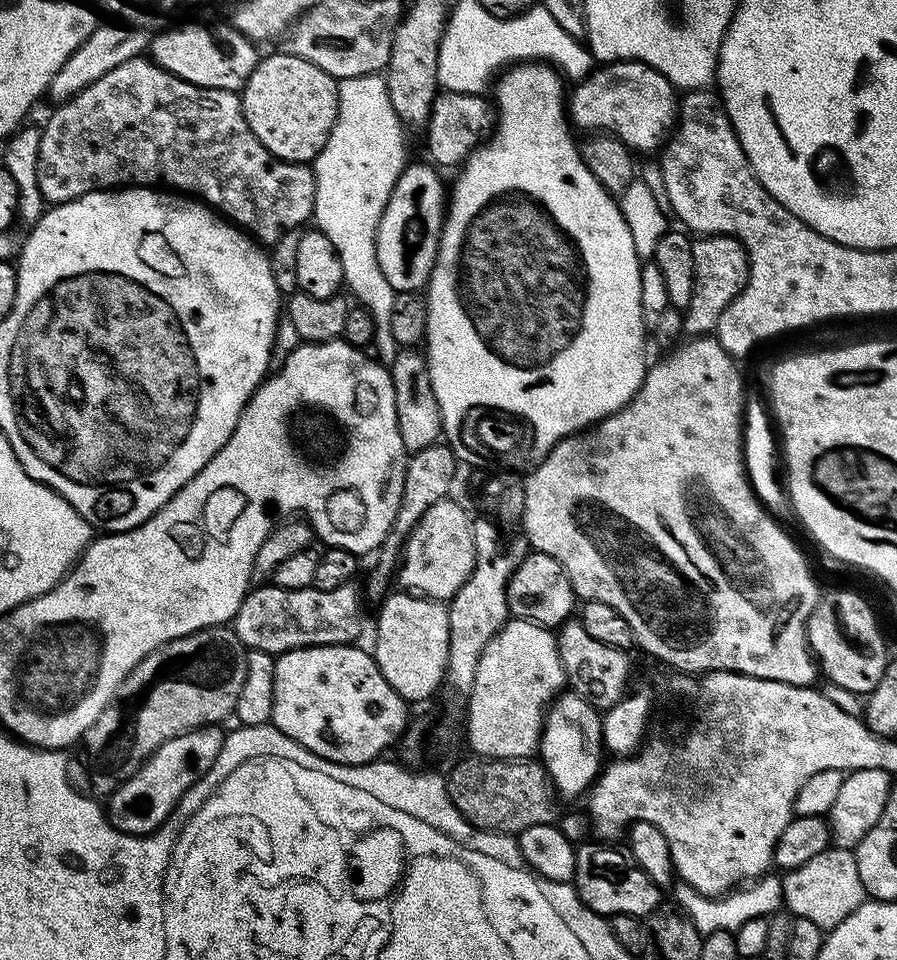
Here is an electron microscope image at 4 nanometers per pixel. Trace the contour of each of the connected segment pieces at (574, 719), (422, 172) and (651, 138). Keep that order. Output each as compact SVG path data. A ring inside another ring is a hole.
M571 690L557 695L544 717L538 749L538 759L548 771L557 797L572 800L575 796L583 797L591 789L602 771L600 752L603 743L602 716L598 709Z
M409 163L398 182L394 182L386 210L382 210L376 231L378 266L382 266L386 282L396 293L420 292L436 265L446 215L446 184L440 181L439 174L431 163Z
M637 60L605 63L573 88L566 100L571 123L577 129L592 128L588 130L614 135L636 154L655 153L669 139L670 129L678 119L678 96L672 83L658 70Z

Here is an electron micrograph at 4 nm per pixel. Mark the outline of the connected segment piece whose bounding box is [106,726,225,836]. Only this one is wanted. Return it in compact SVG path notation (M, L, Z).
M205 726L178 734L178 738L170 738L170 742L158 746L156 753L107 801L106 815L114 827L132 836L146 836L156 831L176 808L182 794L214 766L214 758L218 758L218 750L222 750L224 733L223 727Z

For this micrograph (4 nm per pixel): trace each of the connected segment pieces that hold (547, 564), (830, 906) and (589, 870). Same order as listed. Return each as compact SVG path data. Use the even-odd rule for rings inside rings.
M529 551L529 556L519 561L517 568L509 578L505 596L508 599L508 611L515 619L529 620L541 624L544 628L559 629L565 620L573 615L578 604L576 591L572 588L566 570L550 554Z
M831 847L794 871L783 875L785 909L817 923L825 932L832 931L867 899L867 892L858 875L855 853L851 849Z
M581 843L576 849L576 875L574 887L580 900L590 910L600 916L648 917L662 903L662 891L635 863L627 851L619 852L616 848L607 848L607 843Z

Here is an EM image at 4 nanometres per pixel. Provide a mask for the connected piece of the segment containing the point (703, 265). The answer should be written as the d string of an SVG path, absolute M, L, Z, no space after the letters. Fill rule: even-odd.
M697 235L692 240L694 250L694 294L690 296L690 306L683 309L684 330L689 337L704 338L715 333L718 318L738 298L738 294L748 281L748 255L743 244L739 244L732 236L702 236Z

